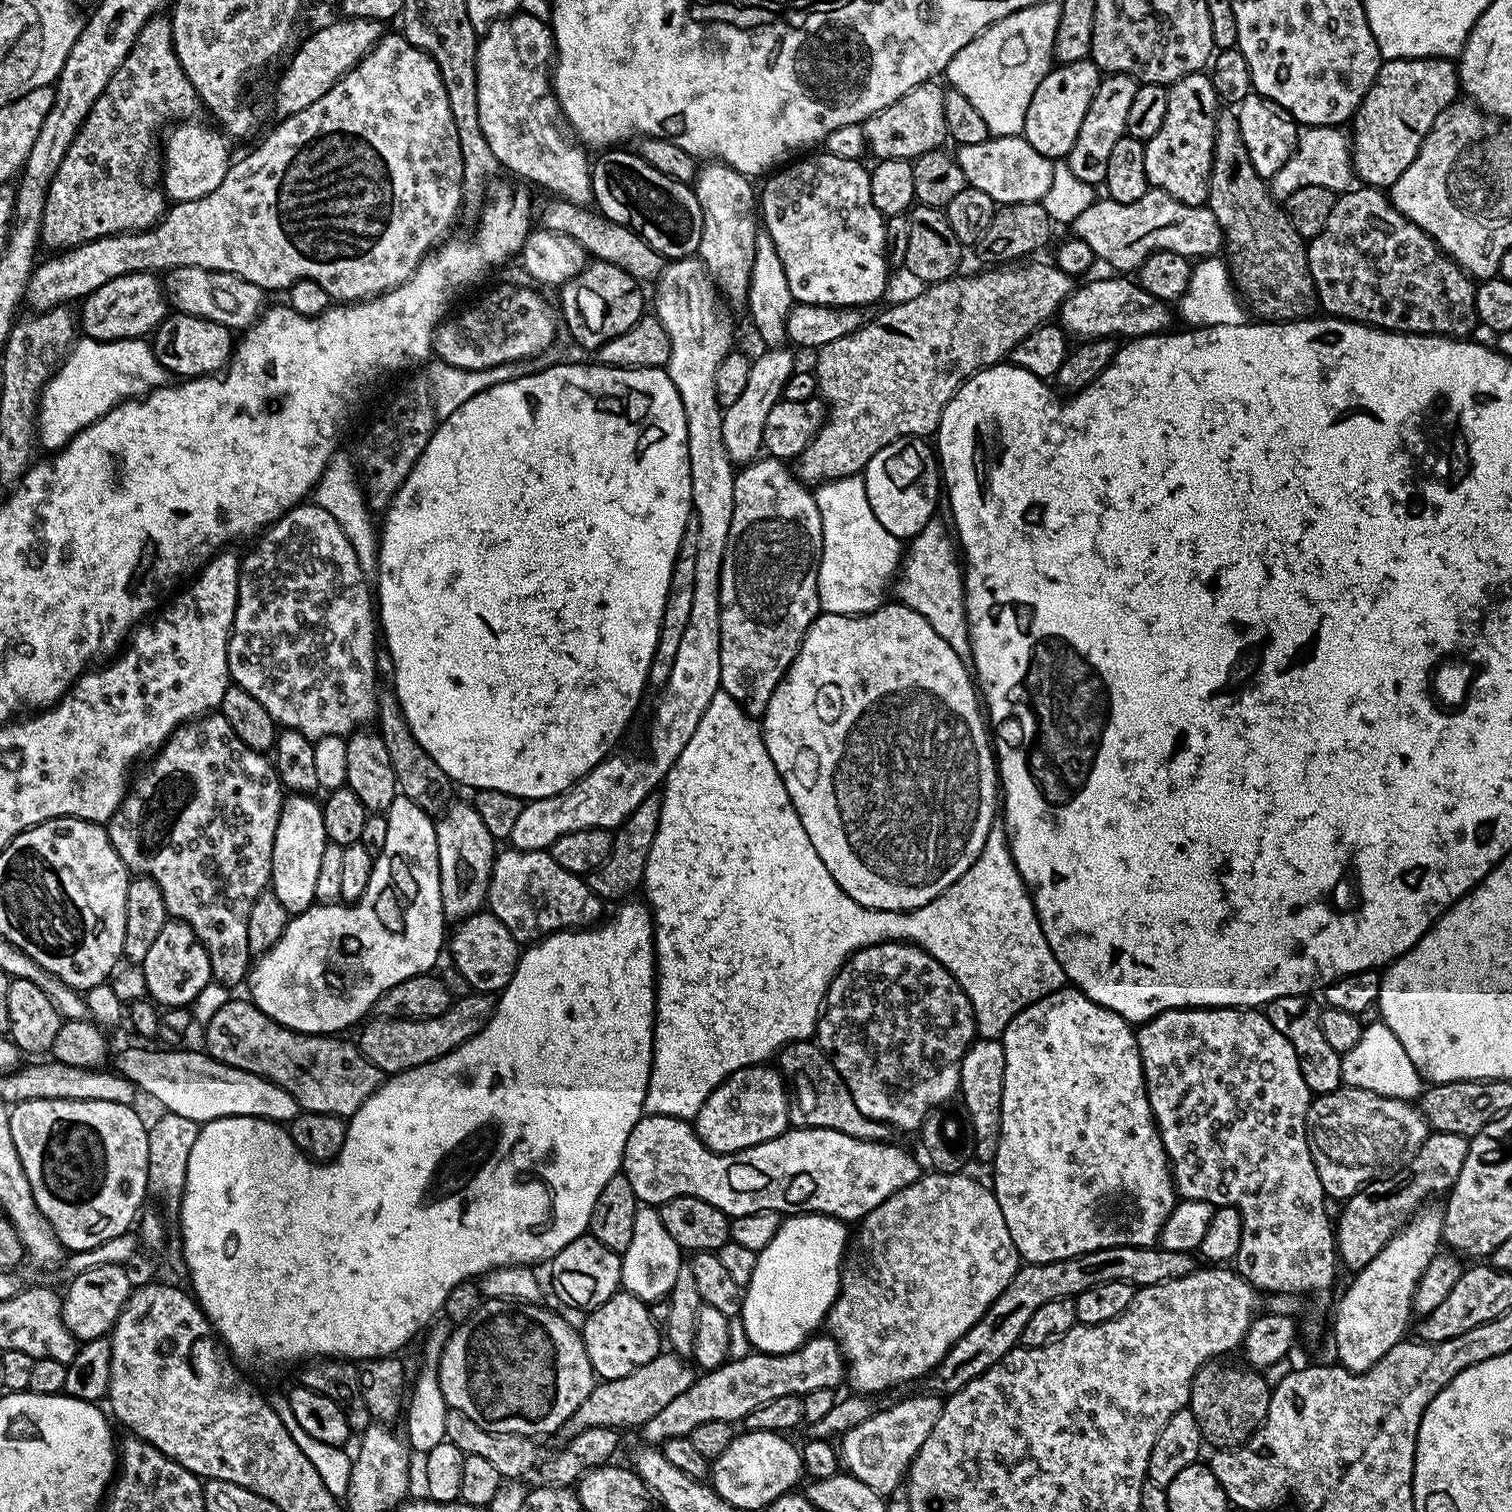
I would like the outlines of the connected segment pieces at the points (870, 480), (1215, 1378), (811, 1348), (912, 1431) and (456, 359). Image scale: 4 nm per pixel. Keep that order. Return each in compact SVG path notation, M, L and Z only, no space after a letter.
M901 436L878 450L862 473L874 518L878 518L890 534L901 538L917 536L926 522L937 515L936 503L942 500L942 468L933 445L928 443L919 436Z
M1209 1362L1203 1364L1192 1379L1192 1394L1190 1407L1194 1418L1200 1427L1200 1435L1205 1441L1213 1444L1213 1449L1227 1450L1237 1447L1249 1439L1256 1429L1264 1422L1264 1415L1268 1412L1268 1397L1270 1384L1264 1381L1265 1373L1251 1366L1240 1364L1220 1364L1224 1362Z
M827 1334L813 1335L802 1347L793 1352L787 1352L781 1356L768 1356L765 1352L753 1351L740 1360L729 1359L721 1368L714 1368L697 1375L696 1381L686 1390L686 1394L678 1394L674 1402L669 1402L667 1406L662 1406L654 1418L650 1418L642 1425L642 1433L649 1445L660 1446L666 1440L673 1440L679 1436L691 1437L692 1431L702 1422L714 1422L715 1420L726 1420L729 1422L740 1422L750 1410L770 1402L774 1398L783 1396L798 1396L803 1398L808 1392L822 1390L823 1388L839 1389L846 1380L846 1365L844 1363L844 1353L839 1344Z
M923 1395L908 1396L889 1408L881 1407L870 1419L842 1436L844 1442L842 1446L840 1444L840 1452L843 1467L853 1476L862 1478L866 1486L871 1486L885 1498L891 1497L899 1489L896 1487L899 1484L901 1487L905 1481L913 1458L918 1454L922 1442L926 1442L930 1430L934 1430L940 1411L944 1409L944 1400L939 1395Z
M500 284L490 289L477 304L462 309L457 316L449 315L436 330L435 355L443 363L462 370L520 364L542 355L556 340L558 312L535 292L535 287L532 288Z

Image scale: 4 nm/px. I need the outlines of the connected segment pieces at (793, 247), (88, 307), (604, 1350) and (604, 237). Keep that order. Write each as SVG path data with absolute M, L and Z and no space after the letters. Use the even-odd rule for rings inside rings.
M825 150L819 152L817 156L808 156L805 160L798 161L797 164L789 163L773 171L763 181L765 182L764 189L760 188L758 192L758 212L762 217L763 227L764 224L768 227L767 239L772 241L778 258L785 267L793 301L801 304L834 304L837 306L843 305L845 301L872 304L883 294L884 287L888 284L890 264L885 256L886 220L871 204L869 169L863 168L863 163L859 159L847 160L835 157L834 154ZM820 264L844 264L840 268L841 274L849 276L852 280L865 280L864 288L848 288L843 292L842 289L836 288L840 280L834 273L828 272L825 276L820 276Z
M131 272L106 282L106 286L98 286L98 290L94 290L94 294L84 297L78 308L78 324L83 335L90 340L139 340L155 333L156 327L170 312L165 289L162 287L161 281L159 284L156 280L159 279L151 272Z
M617 1290L602 1306L591 1309L585 1316L588 1317L582 1327L584 1345L592 1370L600 1380L626 1378L630 1370L646 1366L662 1351L661 1329L651 1318L649 1305L634 1294Z
M558 200L554 209L548 210L542 220L543 227L552 232L564 233L568 237L574 238L591 257L602 259L609 264L618 265L626 270L632 277L639 279L644 276L653 277L657 275L662 267L662 257L644 239L625 224L614 223L608 220L593 209L582 208L572 204L570 200Z

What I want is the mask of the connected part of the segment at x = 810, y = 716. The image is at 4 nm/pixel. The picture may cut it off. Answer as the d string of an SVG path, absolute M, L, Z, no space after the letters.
M886 602L866 616L843 616L829 612L817 616L809 626L794 662L788 667L788 673L778 682L766 706L762 731L766 750L790 794L794 810L802 822L802 830L806 830L810 837L810 846L818 850L822 866L830 870L840 889L864 908L909 912L911 908L926 906L926 902L938 898L938 894L945 892L955 880L966 874L966 870L970 870L994 826L995 820L992 819L995 816L997 819L998 761L982 715L973 673L966 661L958 658L958 654L954 654L954 650L938 638L934 626L930 626L922 614L910 610L905 604Z

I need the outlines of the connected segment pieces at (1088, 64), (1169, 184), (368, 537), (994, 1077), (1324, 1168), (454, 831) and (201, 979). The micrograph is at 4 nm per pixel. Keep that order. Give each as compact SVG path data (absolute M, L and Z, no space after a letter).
M1091 59L1079 60L1073 64L1064 62L1053 67L1042 78L1038 90L1030 98L1030 106L1024 119L1024 139L1038 150L1038 154L1047 156L1056 162L1058 158L1067 157L1068 151L1078 138L1078 130L1082 126L1082 118L1086 118L1086 110L1096 93L1102 79L1102 73Z
M1203 71L1193 72L1191 76L1176 81L1174 88L1180 92L1171 93L1163 126L1158 130L1158 134L1154 134L1154 138L1150 138L1144 145L1146 178L1151 187L1160 188L1178 202L1198 208L1208 202L1208 175L1212 172L1212 147L1216 145L1218 131L1218 125L1212 115L1216 112L1218 97L1212 89L1211 79Z
M344 450L337 451L332 461L329 462L328 468L324 471L324 477L317 482L314 489L314 502L319 508L324 508L330 514L334 514L334 518L342 526L348 541L354 546L354 552L358 554L364 575L369 578L379 577L380 532L378 531L378 524L372 521L374 512L370 507L361 473L358 471L353 457L351 460L344 453Z
M975 1039L966 1050L960 1067L959 1099L964 1099L964 1112L972 1127L971 1151L982 1163L991 1165L996 1158L1002 1126L1002 1086L1006 1074L1006 1054L1000 1040Z
M1341 1086L1333 1092L1317 1095L1308 1107L1308 1145L1312 1161L1318 1170L1325 1197L1332 1199L1333 1196L1337 1202L1347 1200L1359 1188L1371 1184L1373 1180L1391 1177L1390 1174L1395 1168L1403 1169L1418 1154L1429 1134L1428 1122L1415 1103L1386 1098L1370 1090Z
M453 802L439 813L440 820L434 825L438 866L440 867L440 893L444 903L444 919L459 922L481 911L488 898L488 883L492 873L492 861L498 851L497 841L482 823L475 803Z
M169 918L164 923L154 946L150 946L149 952L146 953L142 967L148 996L165 1009L191 1005L198 998L198 994L202 994L207 984L213 983L208 952L194 934L192 927L183 924L181 920Z

